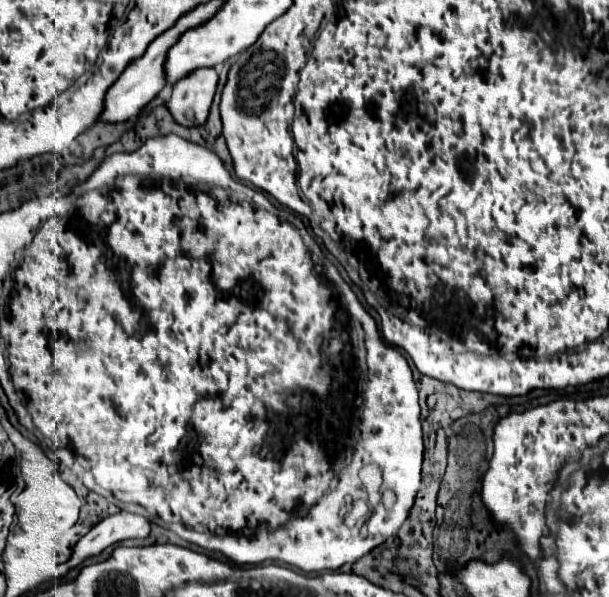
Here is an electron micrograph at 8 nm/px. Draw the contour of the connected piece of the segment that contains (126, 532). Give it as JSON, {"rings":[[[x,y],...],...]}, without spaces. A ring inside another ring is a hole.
{"rings":[[[120,512],[124,516],[108,516],[102,522],[98,522],[84,538],[74,548],[72,558],[62,564],[60,574],[66,574],[70,568],[78,566],[82,560],[100,554],[104,548],[108,548],[114,542],[126,540],[126,538],[146,538],[150,534],[150,524],[146,518],[130,514],[130,512]]]}

